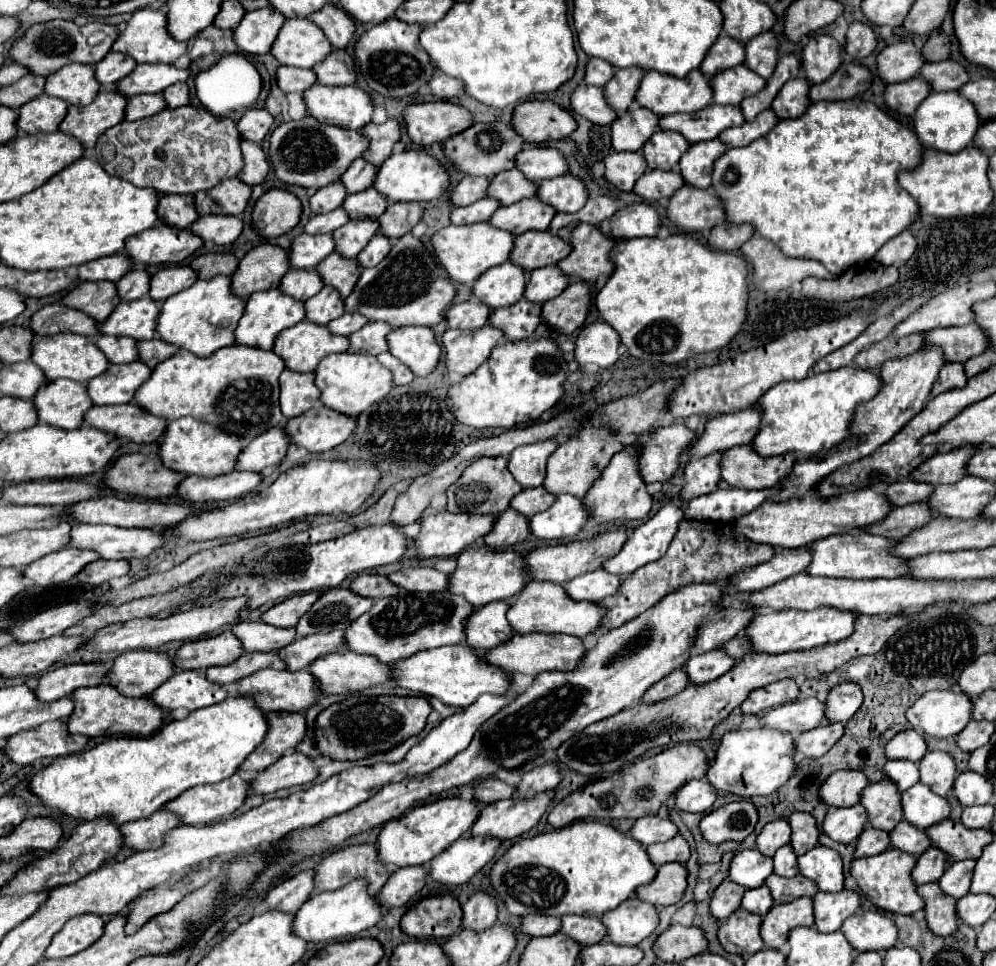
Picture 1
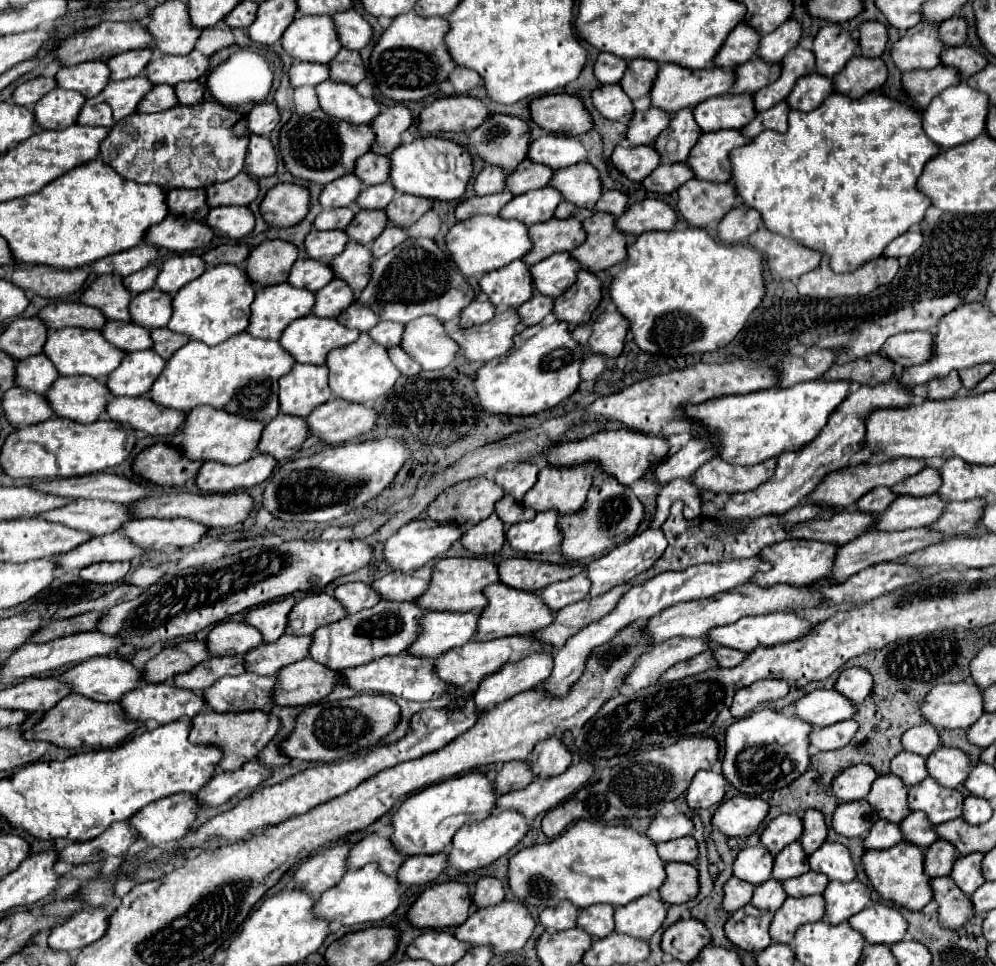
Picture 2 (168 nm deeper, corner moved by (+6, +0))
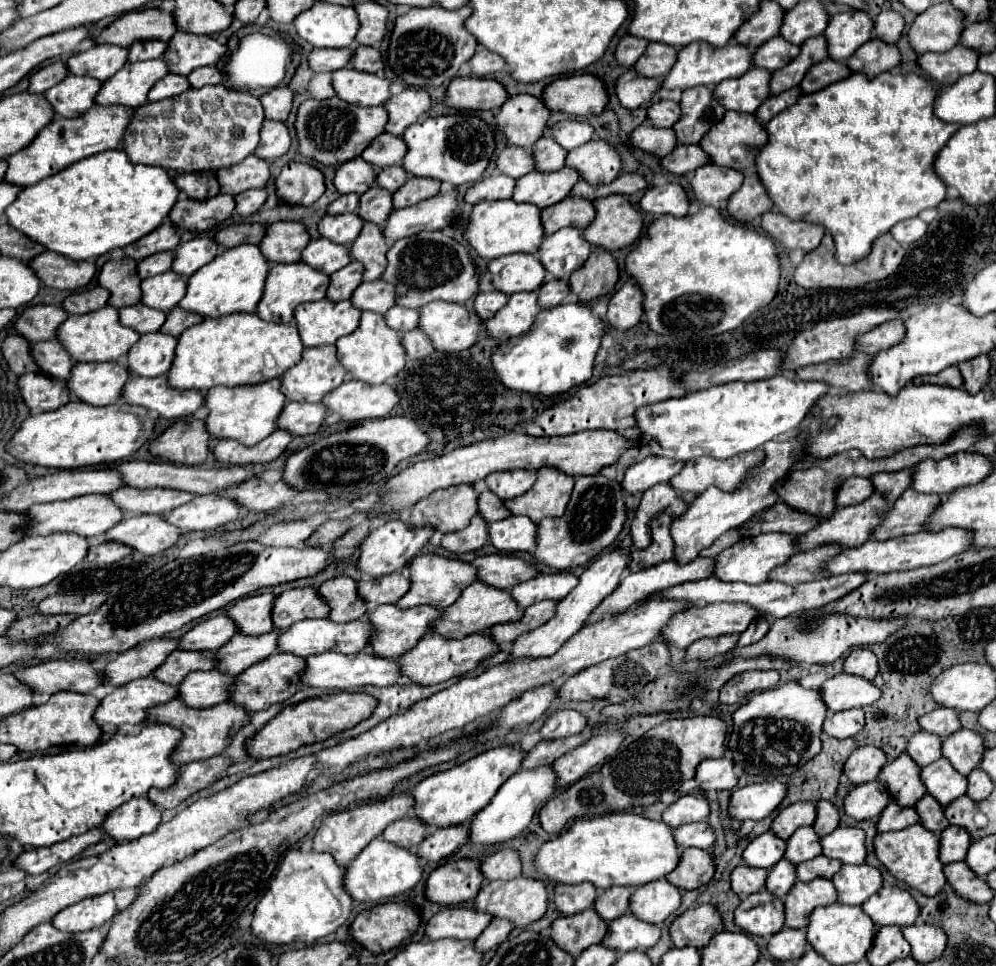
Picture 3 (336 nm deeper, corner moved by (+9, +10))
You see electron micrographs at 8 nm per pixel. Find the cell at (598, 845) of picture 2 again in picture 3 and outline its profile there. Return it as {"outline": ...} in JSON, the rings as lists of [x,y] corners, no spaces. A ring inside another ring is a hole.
{"outline":[[[615,812],[589,820],[575,820],[567,832],[543,844],[535,856],[535,866],[543,880],[557,880],[563,884],[593,882],[597,890],[605,890],[611,886],[643,886],[665,878],[675,870],[679,858],[681,850],[673,838],[673,828],[639,814]]]}

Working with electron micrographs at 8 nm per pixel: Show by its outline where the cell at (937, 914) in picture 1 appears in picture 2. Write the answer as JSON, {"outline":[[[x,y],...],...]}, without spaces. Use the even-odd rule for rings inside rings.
{"outline":[[[932,878],[930,888],[934,892],[934,900],[938,904],[938,922],[942,928],[956,930],[960,928],[968,918],[972,918],[972,904],[968,902],[968,896],[954,886],[954,882],[944,878]]]}

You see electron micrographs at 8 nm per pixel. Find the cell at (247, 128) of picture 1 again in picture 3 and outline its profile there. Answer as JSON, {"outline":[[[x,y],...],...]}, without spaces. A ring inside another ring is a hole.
{"outline":[[[277,86],[269,92],[265,92],[261,96],[265,116],[269,120],[287,120],[289,112],[291,112],[291,106],[293,106],[293,96],[295,96],[295,92],[287,86]]]}

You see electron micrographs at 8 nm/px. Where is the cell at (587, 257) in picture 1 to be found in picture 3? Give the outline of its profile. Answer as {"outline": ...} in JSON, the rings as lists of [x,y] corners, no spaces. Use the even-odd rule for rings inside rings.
{"outline":[[[611,194],[593,204],[597,216],[583,230],[587,242],[613,252],[631,246],[639,238],[643,230],[643,212],[631,206],[629,196]]]}

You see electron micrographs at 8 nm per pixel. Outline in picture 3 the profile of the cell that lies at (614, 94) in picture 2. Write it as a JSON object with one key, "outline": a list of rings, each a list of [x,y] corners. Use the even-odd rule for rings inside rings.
{"outline":[[[627,72],[619,78],[615,92],[625,108],[641,108],[643,104],[649,104],[653,100],[661,82],[663,78],[645,78],[637,72]]]}

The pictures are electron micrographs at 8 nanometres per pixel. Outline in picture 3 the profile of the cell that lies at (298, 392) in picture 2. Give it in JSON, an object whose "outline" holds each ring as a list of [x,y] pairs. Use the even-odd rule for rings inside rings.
{"outline":[[[335,346],[305,348],[301,362],[281,376],[281,390],[285,390],[287,400],[321,402],[323,396],[341,386],[345,378],[347,370],[339,364]]]}

